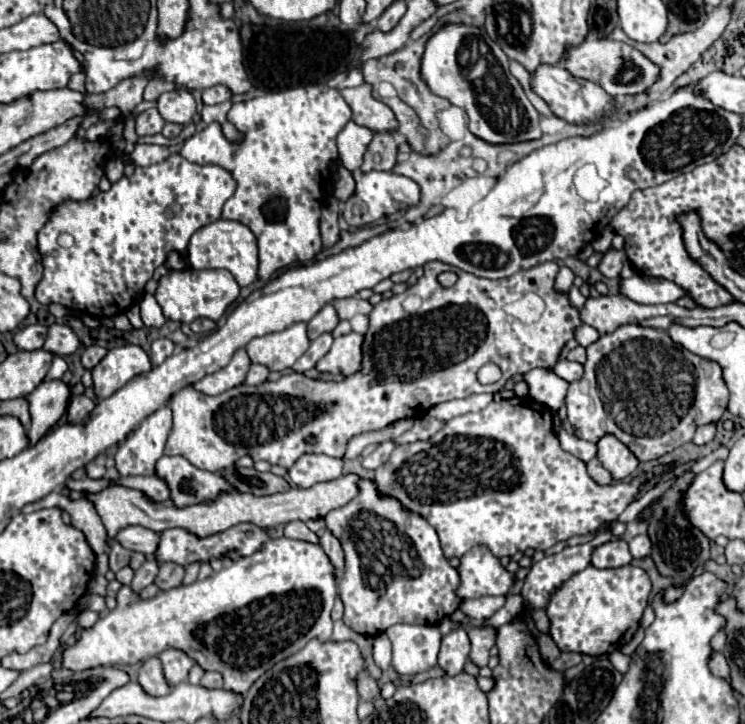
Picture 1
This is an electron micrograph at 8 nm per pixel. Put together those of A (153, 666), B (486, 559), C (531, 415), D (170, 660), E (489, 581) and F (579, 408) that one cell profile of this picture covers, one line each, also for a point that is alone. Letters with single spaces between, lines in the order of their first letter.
A
B E
C
D
F

